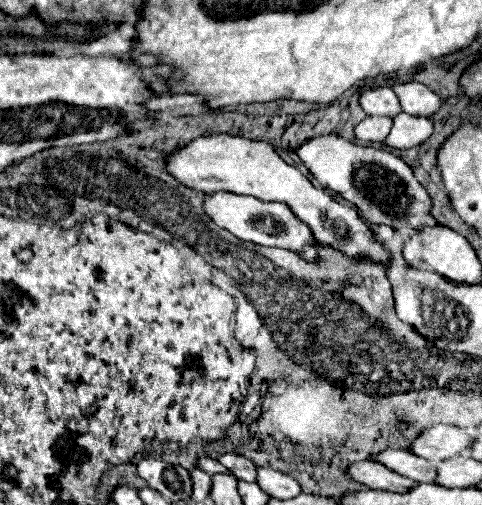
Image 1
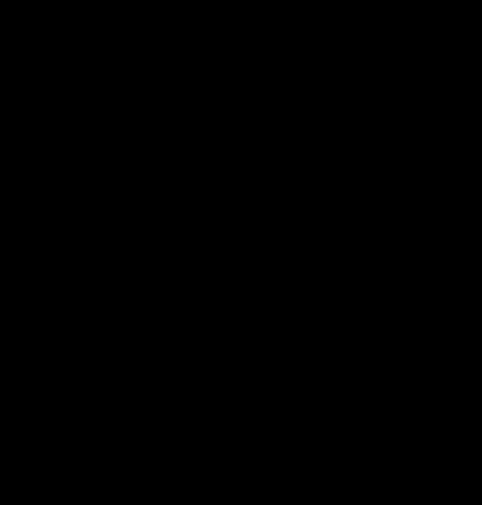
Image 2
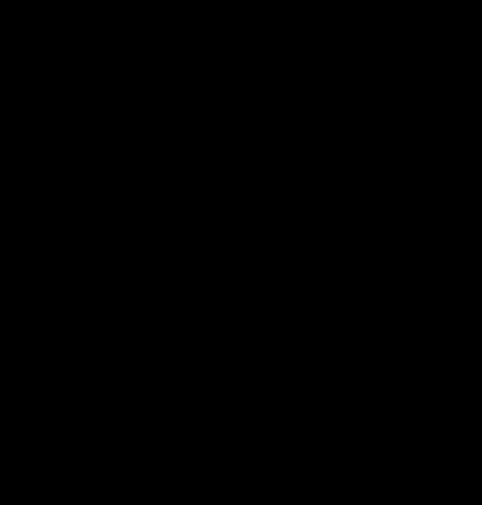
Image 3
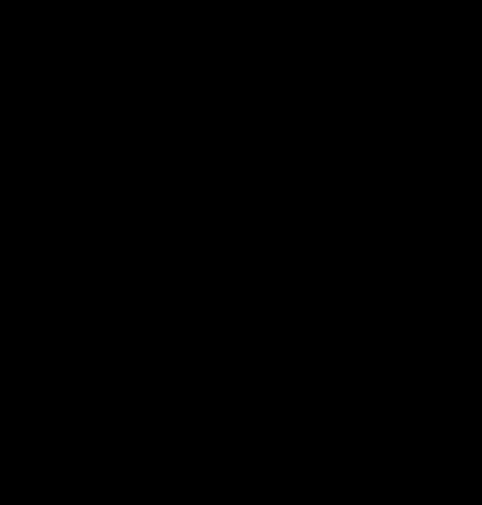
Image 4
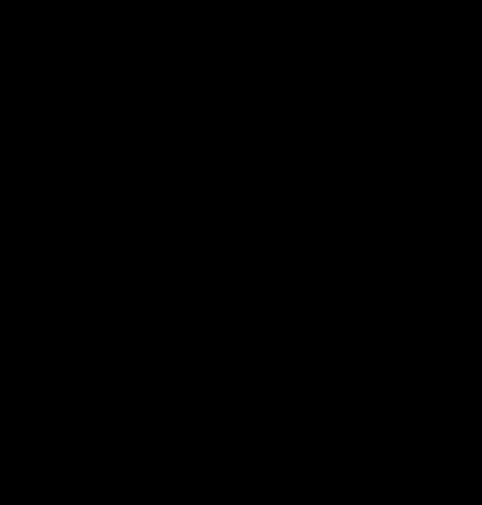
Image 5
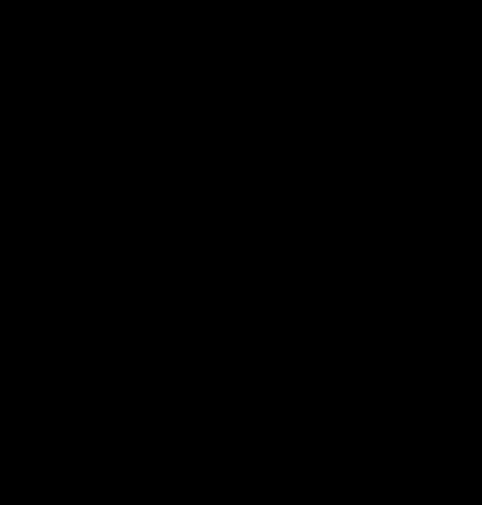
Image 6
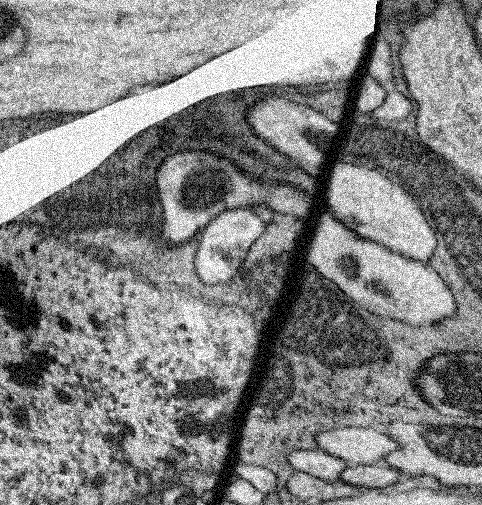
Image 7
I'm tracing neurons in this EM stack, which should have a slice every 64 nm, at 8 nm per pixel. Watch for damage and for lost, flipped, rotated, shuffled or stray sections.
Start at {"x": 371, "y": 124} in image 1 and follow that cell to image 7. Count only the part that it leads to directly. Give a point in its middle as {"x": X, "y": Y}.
{"x": 368, "y": 95}

